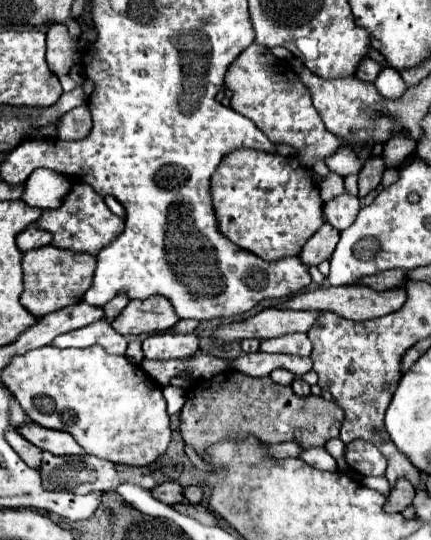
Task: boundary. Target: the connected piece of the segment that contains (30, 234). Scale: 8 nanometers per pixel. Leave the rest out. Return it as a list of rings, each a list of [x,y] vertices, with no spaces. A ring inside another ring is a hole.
[[[29,225],[29,229],[25,229],[23,233],[17,235],[17,247],[21,253],[27,253],[31,249],[39,249],[49,243],[51,243],[51,237],[47,235],[47,231],[37,229],[35,225]]]

